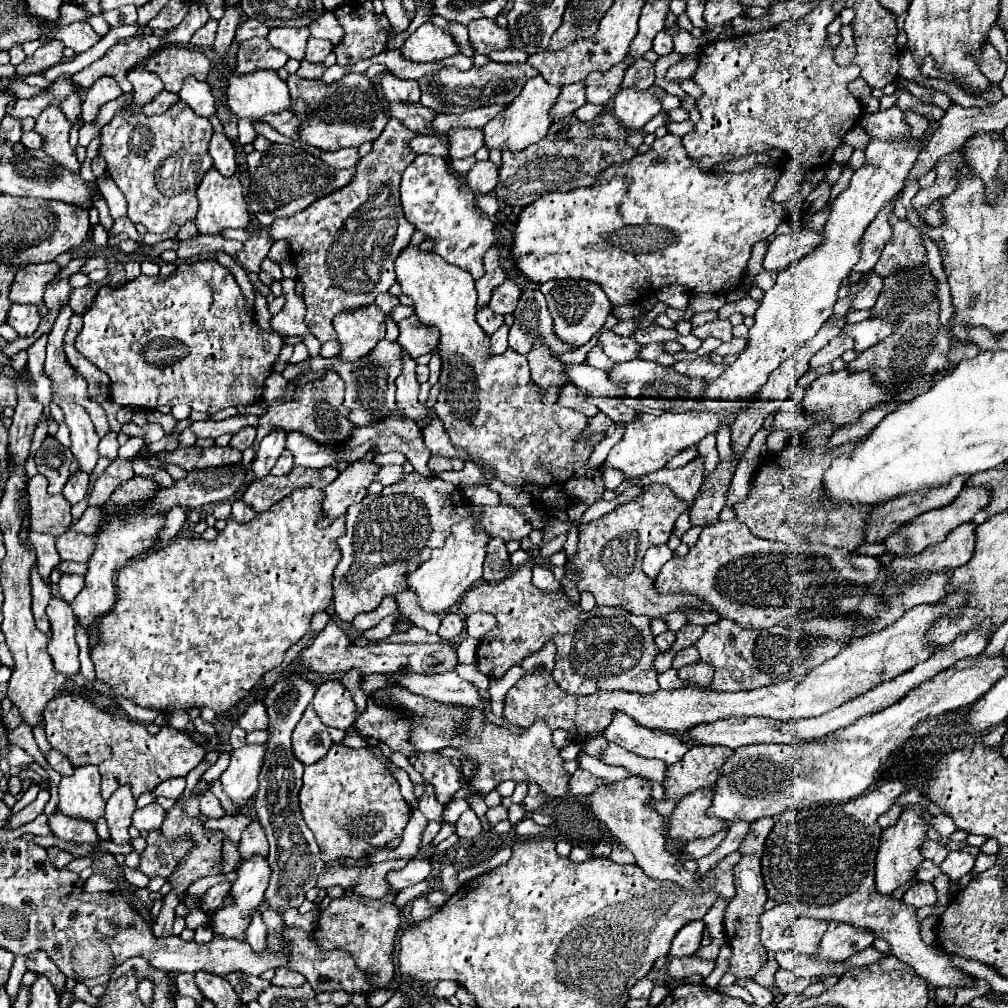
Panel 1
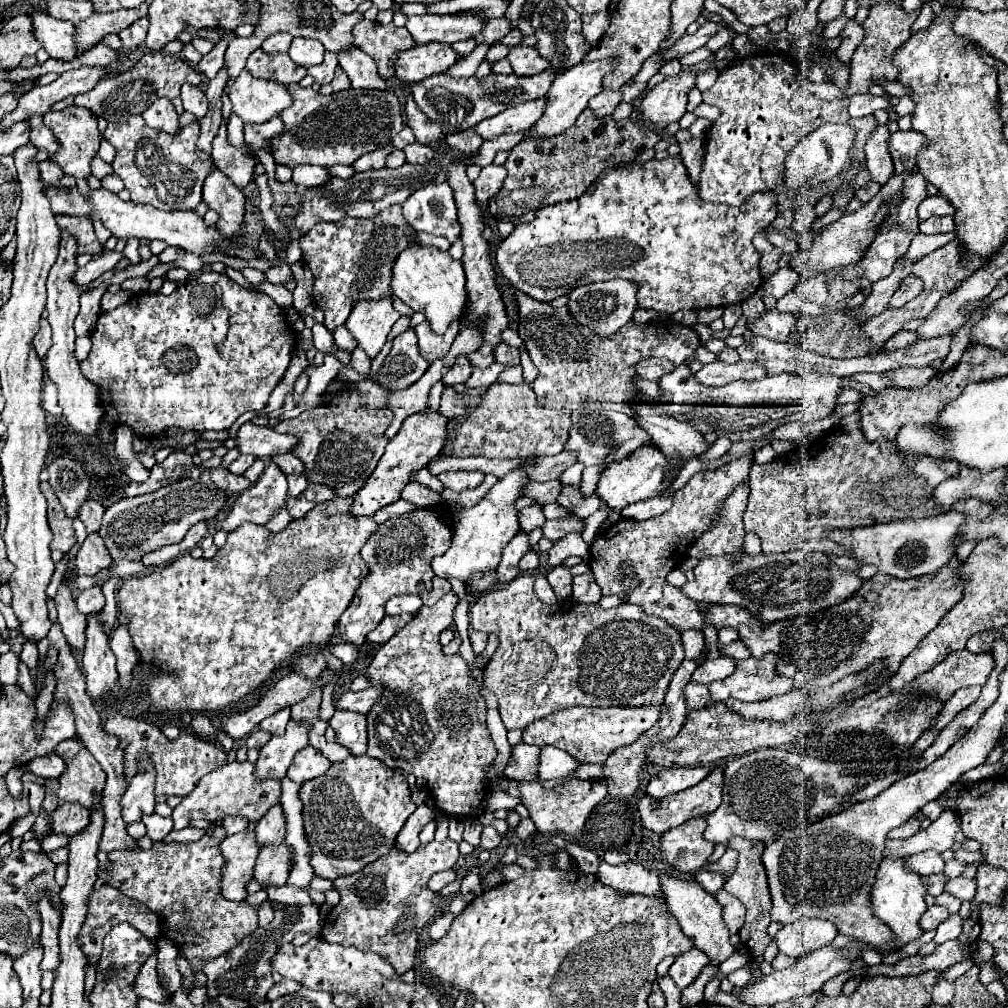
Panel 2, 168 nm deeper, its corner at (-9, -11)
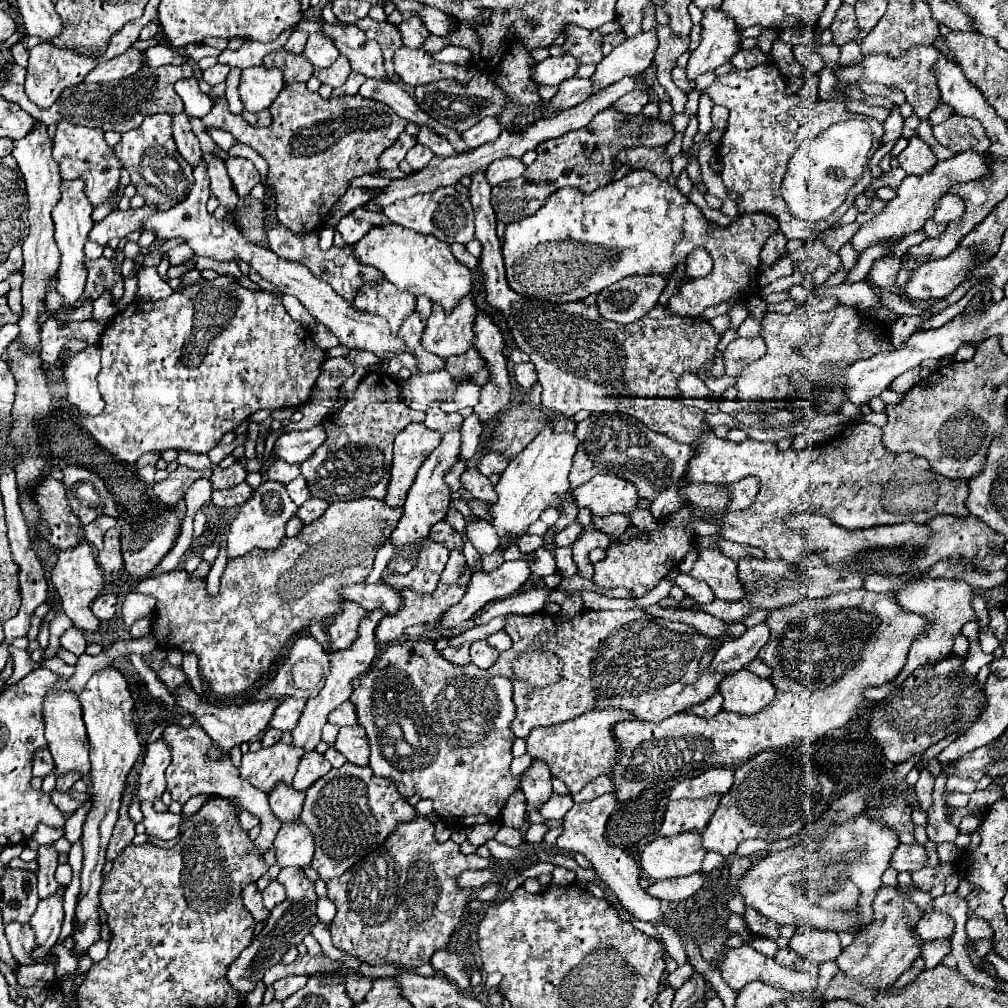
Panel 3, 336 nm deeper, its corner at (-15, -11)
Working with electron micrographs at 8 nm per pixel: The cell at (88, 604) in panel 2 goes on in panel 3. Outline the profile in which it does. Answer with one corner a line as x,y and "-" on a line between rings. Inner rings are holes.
107,593
107,595
97,597
91,609
93,609
93,613
95,613
97,619
109,621
109,619
115,615
115,595
109,595
109,593

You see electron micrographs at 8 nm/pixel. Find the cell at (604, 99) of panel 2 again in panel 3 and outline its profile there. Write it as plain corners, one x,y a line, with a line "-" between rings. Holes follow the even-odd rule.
635,89
635,93
627,93
625,97
621,97
613,107
615,109
619,109
621,113
633,113
633,115
637,115
637,113
641,113
641,109
649,103
649,93
643,93
643,91
637,91

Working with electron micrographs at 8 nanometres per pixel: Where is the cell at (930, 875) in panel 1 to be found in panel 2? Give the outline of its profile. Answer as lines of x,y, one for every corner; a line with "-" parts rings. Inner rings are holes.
944,873
923,876
923,882
928,885
927,891
931,893
933,897
937,897
937,895
943,893
943,887
945,887
947,881
948,878

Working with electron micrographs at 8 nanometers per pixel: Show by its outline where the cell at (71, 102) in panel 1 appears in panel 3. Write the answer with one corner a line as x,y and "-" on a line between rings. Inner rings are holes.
59,123
57,133
53,137
53,157
61,167
61,179
77,179
81,177
85,181
85,195
93,207
105,203
117,189
119,177
121,177
121,161
115,157
113,149
103,139
103,133
99,129
81,127
73,123

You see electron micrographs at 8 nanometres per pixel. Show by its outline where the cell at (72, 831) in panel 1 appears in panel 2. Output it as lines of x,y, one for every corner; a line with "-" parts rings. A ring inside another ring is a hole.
63,803
53,813
53,833
75,837
89,825
89,811
77,803

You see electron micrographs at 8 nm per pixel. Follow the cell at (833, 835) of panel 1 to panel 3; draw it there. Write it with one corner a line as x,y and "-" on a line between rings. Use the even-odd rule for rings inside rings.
863,813
853,817
851,821
837,827
833,833
823,839
823,843
817,849
805,849
805,847
793,847
783,849
777,853
767,855
759,863
755,863
743,879
735,885
735,889
743,895
743,903
747,907
757,909
765,917
777,921
779,925
813,925
817,929
829,929
829,931
851,931
855,925
865,927
871,923
873,917
873,899
875,893
881,887
881,875
889,867
891,853
899,845
897,835
889,831
885,825
867,819
-
847,877
849,881
855,881
855,885
861,891
859,909
853,913
845,911
827,911
819,905
813,905
801,887
797,887
797,881
809,881
809,879
821,879
823,885
833,885
835,879

